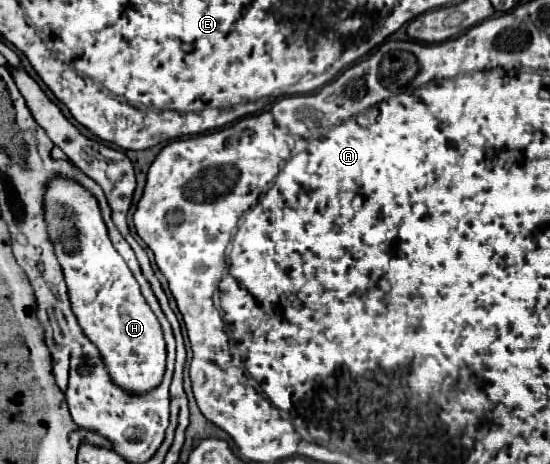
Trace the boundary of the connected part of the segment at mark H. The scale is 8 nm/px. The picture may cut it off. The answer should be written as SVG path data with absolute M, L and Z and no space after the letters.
M54 175L46 183L44 221L48 227L48 239L54 247L56 259L64 273L72 311L78 317L78 323L80 323L84 335L98 347L98 351L102 355L102 363L104 363L110 379L116 381L120 389L124 389L132 395L146 395L148 391L152 391L152 387L158 387L164 379L164 367L166 367L164 333L162 333L162 327L160 327L156 315L144 301L132 271L128 271L128 265L124 263L124 259L120 259L120 253L112 247L112 243L108 239L108 229L100 215L100 205L96 203L96 197L80 183L74 183L74 179Z

